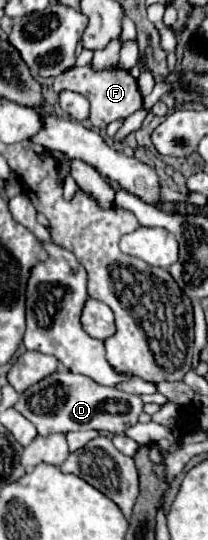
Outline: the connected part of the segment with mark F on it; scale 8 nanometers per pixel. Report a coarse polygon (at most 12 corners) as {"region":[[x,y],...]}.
{"region":[[92,63],[54,79],[54,91],[90,101],[90,123],[106,129],[142,107],[130,71]]}

